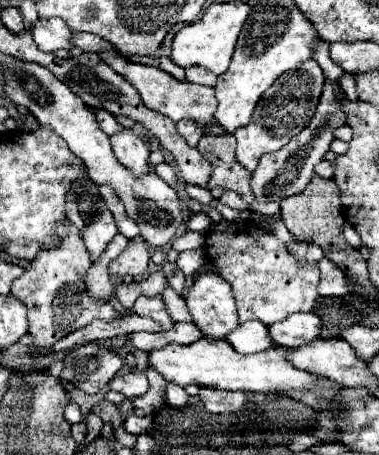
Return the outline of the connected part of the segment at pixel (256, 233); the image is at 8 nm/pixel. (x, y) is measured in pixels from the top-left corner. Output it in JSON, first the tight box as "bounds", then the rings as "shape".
{"bounds":[204,220,320,324],"shape":[[[220,220],[204,234],[206,258],[216,266],[216,274],[222,276],[234,292],[240,322],[262,320],[274,324],[288,318],[294,312],[312,312],[318,300],[320,268],[318,262],[300,262],[274,234],[240,222]]]}

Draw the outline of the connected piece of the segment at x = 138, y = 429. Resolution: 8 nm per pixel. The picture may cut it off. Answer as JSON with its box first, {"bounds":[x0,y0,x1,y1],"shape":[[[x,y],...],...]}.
{"bounds":[124,414,152,434],"shape":[[[128,414],[126,420],[124,420],[124,430],[130,432],[130,434],[144,434],[144,432],[150,432],[152,428],[152,416],[136,416],[136,414]]]}

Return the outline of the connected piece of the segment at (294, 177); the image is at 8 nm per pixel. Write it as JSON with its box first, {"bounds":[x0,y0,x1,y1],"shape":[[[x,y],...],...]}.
{"bounds":[252,78,346,202],"shape":[[[326,78],[316,114],[312,116],[310,124],[298,136],[294,136],[284,148],[264,154],[260,158],[260,164],[252,176],[252,192],[256,196],[256,202],[278,202],[284,196],[302,192],[308,186],[308,182],[314,176],[314,166],[324,160],[326,152],[330,152],[330,144],[336,140],[334,132],[346,124],[346,112],[342,110],[342,100],[336,100],[336,96],[338,96],[338,82]]]}

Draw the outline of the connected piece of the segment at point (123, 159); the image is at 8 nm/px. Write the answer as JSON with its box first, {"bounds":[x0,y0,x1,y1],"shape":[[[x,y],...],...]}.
{"bounds":[110,124,152,176],"shape":[[[120,124],[120,130],[114,136],[110,136],[110,144],[112,144],[112,150],[114,150],[116,158],[120,160],[120,164],[130,168],[134,172],[134,176],[140,176],[144,172],[152,172],[152,168],[148,166],[150,150],[134,134],[132,128],[126,128]]]}

